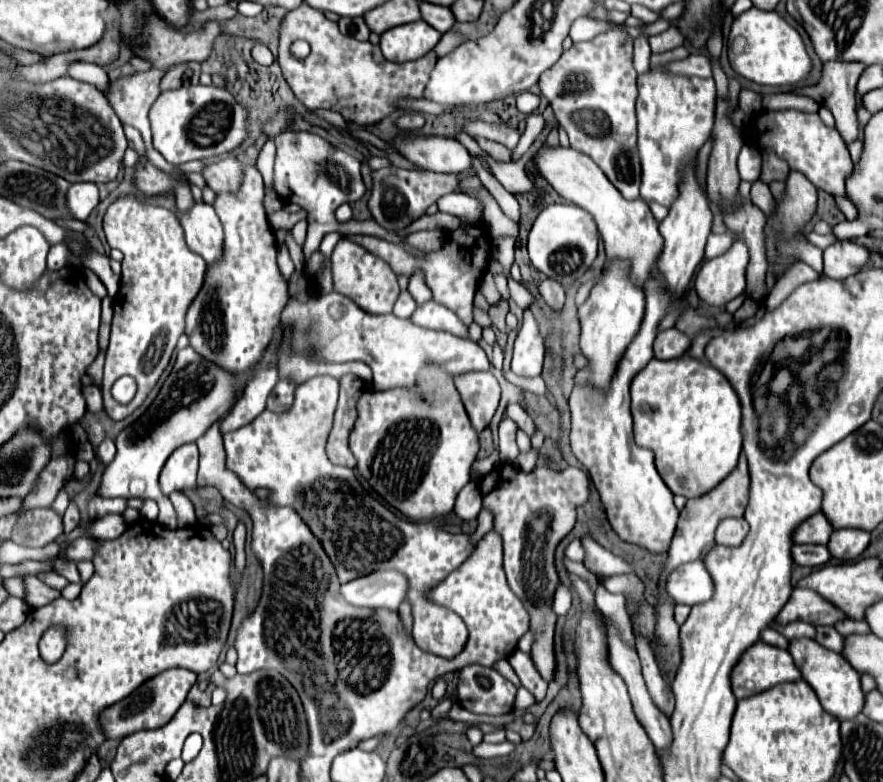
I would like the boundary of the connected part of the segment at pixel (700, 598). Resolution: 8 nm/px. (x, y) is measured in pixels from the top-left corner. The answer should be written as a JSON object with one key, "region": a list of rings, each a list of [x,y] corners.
{"region":[[[701,560],[679,566],[669,576],[669,594],[677,604],[701,604],[713,598],[713,578]]]}

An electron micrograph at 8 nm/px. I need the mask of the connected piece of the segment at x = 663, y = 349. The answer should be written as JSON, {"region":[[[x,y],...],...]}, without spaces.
{"region":[[[671,328],[671,330],[663,330],[657,334],[653,352],[655,352],[655,358],[659,358],[659,360],[671,360],[671,358],[683,356],[687,352],[689,344],[691,342],[689,342],[687,334],[683,334],[677,328]]]}

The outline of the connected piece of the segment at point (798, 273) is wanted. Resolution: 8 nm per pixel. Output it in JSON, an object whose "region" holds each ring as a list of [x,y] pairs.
{"region":[[[792,265],[779,280],[777,280],[773,290],[765,300],[766,311],[771,311],[779,306],[787,296],[801,284],[817,280],[819,274],[813,272],[809,266]]]}

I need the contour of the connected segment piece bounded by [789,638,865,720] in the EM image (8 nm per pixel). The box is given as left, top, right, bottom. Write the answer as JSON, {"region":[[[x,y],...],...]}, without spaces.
{"region":[[[799,638],[797,642],[791,642],[789,654],[793,656],[797,668],[801,670],[803,680],[815,690],[825,712],[829,712],[837,720],[851,720],[857,714],[861,714],[865,706],[865,694],[861,690],[859,672],[853,670],[853,666],[841,654],[827,650],[819,642],[807,640],[807,638]]]}

